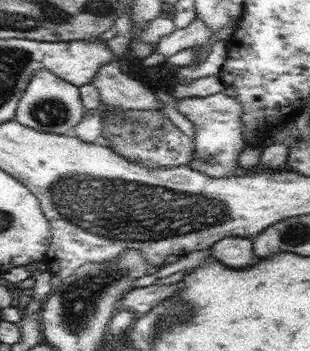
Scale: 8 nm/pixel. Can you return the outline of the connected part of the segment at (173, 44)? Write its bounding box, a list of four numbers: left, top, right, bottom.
[153,17,214,58]

